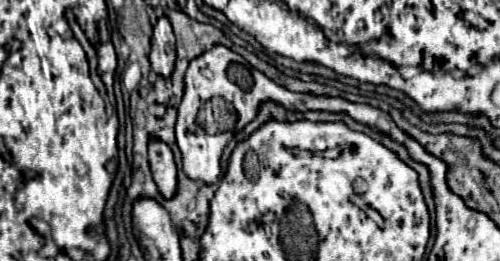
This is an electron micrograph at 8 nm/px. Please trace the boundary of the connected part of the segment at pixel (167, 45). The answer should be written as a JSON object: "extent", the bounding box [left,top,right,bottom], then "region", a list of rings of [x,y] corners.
{"extent":[150,17,176,77],"region":[[[162,17],[154,25],[152,49],[150,49],[150,63],[152,63],[152,69],[158,75],[166,77],[174,69],[174,59],[176,59],[176,55],[174,55],[172,27],[170,27],[170,21],[166,17]]]}

